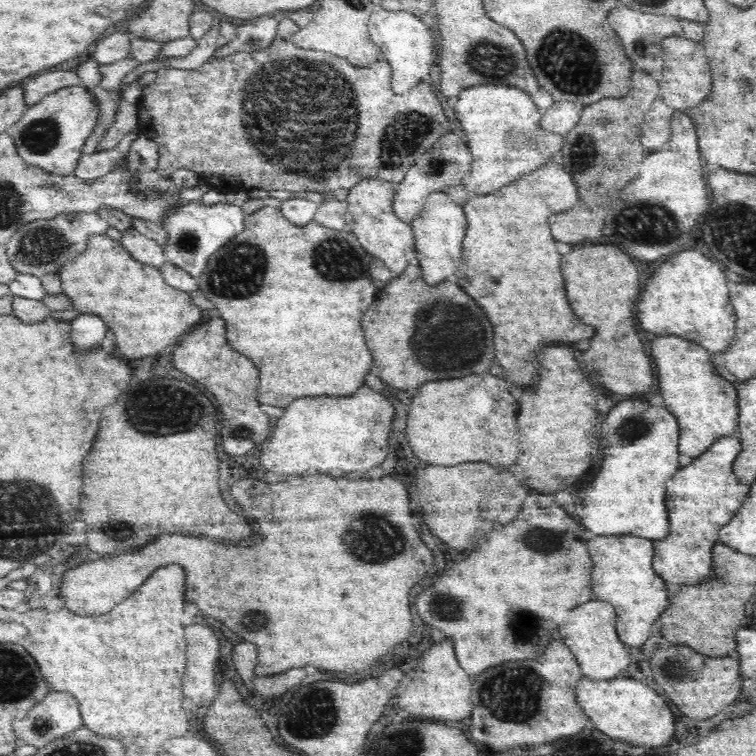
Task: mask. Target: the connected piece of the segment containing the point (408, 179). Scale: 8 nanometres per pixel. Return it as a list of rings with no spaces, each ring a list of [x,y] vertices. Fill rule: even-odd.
[[[456,134],[442,136],[436,142],[436,146],[432,148],[432,152],[418,157],[413,164],[414,168],[410,168],[410,172],[406,173],[404,180],[395,185],[396,194],[393,201],[395,215],[400,220],[411,224],[422,212],[429,194],[452,190],[452,188],[456,188],[456,190],[464,188],[464,186],[460,186],[460,180],[463,180],[466,172],[470,170],[470,162],[472,162],[470,149],[466,148],[466,143],[462,142],[462,139],[458,138]]]

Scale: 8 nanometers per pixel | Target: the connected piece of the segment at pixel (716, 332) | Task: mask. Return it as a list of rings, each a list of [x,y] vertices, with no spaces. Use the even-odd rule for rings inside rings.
[[[684,250],[670,256],[646,282],[636,310],[644,330],[662,336],[682,336],[712,350],[712,354],[724,352],[734,340],[736,312],[728,298],[726,276],[720,264],[710,262],[702,252]]]

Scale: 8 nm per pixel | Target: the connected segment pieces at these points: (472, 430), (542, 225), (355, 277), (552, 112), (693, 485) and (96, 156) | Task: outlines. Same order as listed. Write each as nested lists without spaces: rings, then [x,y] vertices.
[[[474,374],[458,380],[440,380],[440,382],[426,382],[420,388],[420,394],[414,396],[410,414],[408,414],[408,440],[414,448],[414,454],[430,464],[442,464],[442,466],[456,466],[462,462],[488,462],[492,466],[512,466],[518,456],[518,404],[514,402],[510,388],[512,384],[506,384],[506,380],[500,380],[492,374]]]
[[[550,162],[498,192],[474,196],[464,204],[468,234],[462,264],[456,272],[458,286],[484,308],[494,324],[496,360],[512,384],[532,384],[532,352],[540,344],[592,338],[596,332],[592,326],[584,326],[570,308],[560,270],[560,252],[548,226],[552,214],[564,212],[578,202],[574,182],[566,170]]]
[[[275,206],[260,208],[254,214],[246,216],[242,232],[236,234],[232,240],[228,240],[222,248],[219,248],[207,262],[207,267],[198,278],[199,289],[211,300],[216,310],[220,310],[220,316],[225,320],[228,343],[244,356],[248,356],[260,370],[260,388],[258,388],[258,400],[260,404],[272,406],[288,406],[288,400],[292,402],[294,398],[302,396],[348,396],[354,394],[362,384],[366,374],[370,372],[372,366],[372,356],[366,346],[366,338],[362,332],[362,316],[374,304],[376,294],[380,288],[376,288],[370,280],[370,260],[372,255],[360,244],[357,236],[349,229],[332,230],[322,226],[319,222],[312,221],[308,224],[297,225],[289,221],[283,212]]]
[[[570,101],[554,102],[542,116],[542,126],[548,133],[565,135],[580,120],[581,106]]]
[[[738,434],[722,437],[706,452],[682,468],[666,488],[666,506],[670,512],[670,534],[654,542],[654,570],[667,583],[700,584],[712,572],[712,546],[718,540],[718,530],[726,526],[748,500],[751,486],[744,484],[733,471],[734,461],[742,452]]]
[[[134,134],[126,136],[113,149],[98,151],[91,155],[83,154],[75,170],[75,175],[86,181],[96,180],[101,176],[106,176],[114,170],[121,160],[128,154],[130,140]]]

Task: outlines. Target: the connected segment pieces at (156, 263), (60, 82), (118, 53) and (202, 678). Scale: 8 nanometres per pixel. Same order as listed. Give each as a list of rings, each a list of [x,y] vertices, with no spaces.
[[[133,226],[122,233],[121,243],[123,247],[134,257],[134,260],[142,264],[148,264],[161,269],[168,262],[165,252],[155,240],[144,236]]]
[[[54,70],[54,72],[38,74],[36,78],[32,78],[28,84],[24,85],[26,105],[32,107],[51,92],[72,86],[82,86],[82,79],[77,72],[72,72],[72,70]]]
[[[120,26],[118,30],[114,30],[112,34],[104,36],[102,40],[95,42],[92,57],[100,64],[112,64],[126,58],[130,54],[131,35]]]
[[[202,624],[186,626],[186,674],[184,694],[196,706],[210,706],[216,698],[216,665],[220,658],[220,642],[212,628]]]

